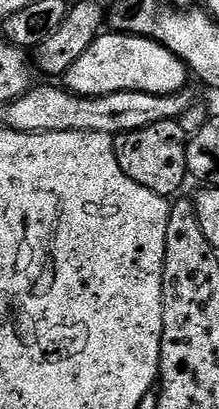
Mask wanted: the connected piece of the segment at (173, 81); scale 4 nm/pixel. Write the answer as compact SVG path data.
M106 30L94 39L92 46L88 46L88 50L84 50L80 59L66 71L64 84L78 96L103 96L117 92L167 96L183 91L187 87L186 79L191 79L191 76L185 62L176 58L176 54L172 54L172 50L168 50L160 42L146 36Z

